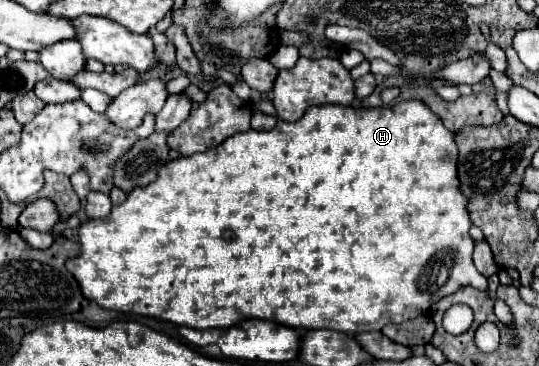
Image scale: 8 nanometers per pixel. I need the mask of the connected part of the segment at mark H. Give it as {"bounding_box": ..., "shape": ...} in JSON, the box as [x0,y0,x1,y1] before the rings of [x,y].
{"bounding_box":[66,99,488,335],"shape":[[[412,99],[382,109],[356,109],[344,105],[310,107],[296,123],[278,119],[276,127],[270,131],[250,129],[246,133],[236,133],[214,149],[168,161],[158,169],[156,181],[128,193],[124,203],[112,207],[110,217],[90,219],[80,225],[78,237],[82,251],[66,263],[66,269],[76,277],[82,295],[86,299],[94,299],[104,309],[152,315],[156,319],[194,329],[222,329],[236,325],[238,321],[246,321],[246,317],[262,317],[292,329],[334,329],[354,335],[364,331],[382,331],[388,323],[416,319],[426,313],[432,303],[464,285],[472,285],[480,291],[488,289],[488,279],[480,275],[472,263],[474,241],[468,233],[472,221],[466,209],[466,197],[458,187],[456,161],[458,147],[454,135],[422,101]]]}

